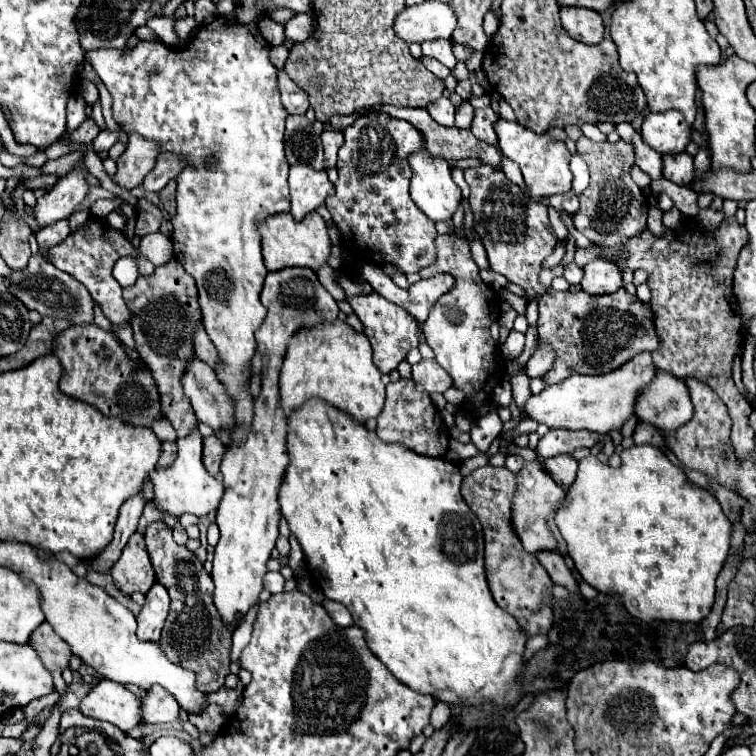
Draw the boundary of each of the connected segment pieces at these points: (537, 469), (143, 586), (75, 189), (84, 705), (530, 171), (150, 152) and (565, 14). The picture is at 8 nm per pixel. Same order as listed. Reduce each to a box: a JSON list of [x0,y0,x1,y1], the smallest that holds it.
[[510,461,564,553],[112,533,156,595],[32,161,88,229],[80,679,140,733],[494,119,572,201],[114,133,158,189],[560,7,604,45]]

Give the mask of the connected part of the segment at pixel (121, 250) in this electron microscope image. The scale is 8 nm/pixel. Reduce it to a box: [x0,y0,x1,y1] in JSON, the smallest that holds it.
[50,219,154,325]

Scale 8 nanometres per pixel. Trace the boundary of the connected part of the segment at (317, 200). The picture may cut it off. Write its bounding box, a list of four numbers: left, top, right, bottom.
[288,165,334,221]

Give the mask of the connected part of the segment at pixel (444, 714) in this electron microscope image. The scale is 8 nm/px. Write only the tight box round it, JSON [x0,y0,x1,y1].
[430,701,450,730]

